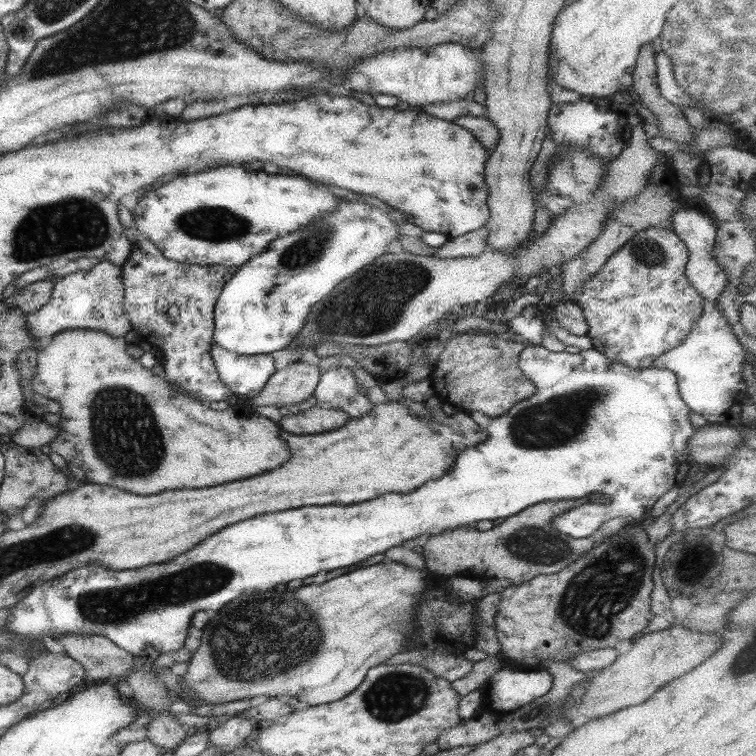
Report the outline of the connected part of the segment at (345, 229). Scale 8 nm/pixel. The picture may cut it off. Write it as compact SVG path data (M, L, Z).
M341 198L333 212L315 218L315 222L307 224L307 228L303 230L273 240L271 248L249 258L222 286L213 307L212 342L222 350L247 357L271 355L286 348L296 338L299 330L302 330L310 306L329 294L338 282L349 278L357 270L371 264L375 258L387 253L387 244L396 238L399 240L403 223L409 222L395 208L381 208L369 202L361 202L357 198Z

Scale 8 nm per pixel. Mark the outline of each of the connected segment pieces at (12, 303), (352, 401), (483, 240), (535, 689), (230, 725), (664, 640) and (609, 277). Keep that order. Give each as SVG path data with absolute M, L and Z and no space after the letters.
M48 279L35 281L21 288L21 291L14 292L2 302L7 308L22 308L25 313L32 313L49 301L53 285L54 283Z
M330 367L320 374L314 395L326 408L341 410L350 417L365 416L372 404L359 392L356 379L347 367Z
M487 228L473 230L467 234L448 239L440 247L437 247L431 255L435 258L459 258L479 256L487 249Z
M505 666L486 681L487 706L508 714L547 694L551 682L551 675L541 668L513 671Z
M240 715L229 717L221 726L207 732L209 745L219 748L219 752L224 755L235 747L247 744L254 731L251 719Z
M676 624L661 631L645 631L632 640L629 651L618 654L615 660L602 668L597 676L589 678L589 687L579 700L577 710L587 714L589 720L595 720L621 708L637 706L659 690L659 686L695 668L699 662L711 656L719 645L721 645L719 632L695 632L686 624Z
M644 227L643 230L635 232L631 239L624 242L623 246L620 246L614 254L607 259L607 262L603 263L601 269L593 275L592 280L588 280L586 286L581 287L579 291L575 291L575 296L571 298L571 301L577 304L577 306L581 308L581 312L583 312L583 319L588 327L586 336L592 341L592 350L597 350L600 354L609 358L609 360L619 362L619 364L623 364L623 366L644 369L651 367L653 360L657 359L661 354L667 353L669 350L680 346L679 342L687 337L687 334L689 334L695 322L697 322L699 314L701 314L701 295L689 284L687 277L684 275L687 259L688 250L685 243L681 241L679 237L677 238L677 235L675 236L671 230L667 230L667 227Z

